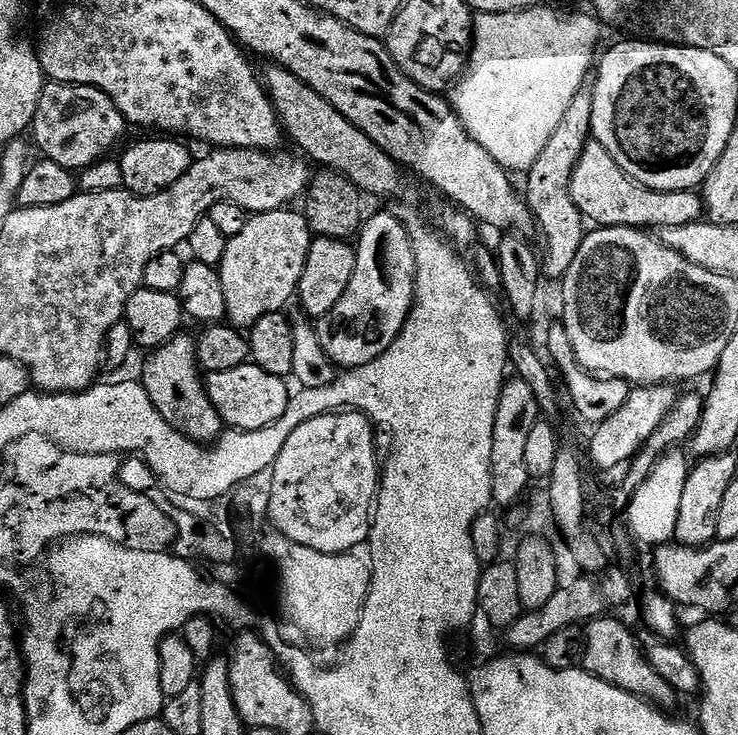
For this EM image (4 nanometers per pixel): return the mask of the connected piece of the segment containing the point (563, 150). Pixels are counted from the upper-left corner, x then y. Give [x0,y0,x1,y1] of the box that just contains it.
[526,86,593,282]

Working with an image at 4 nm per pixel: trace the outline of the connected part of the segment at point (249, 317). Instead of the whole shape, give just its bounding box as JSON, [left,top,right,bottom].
[218,210,314,329]

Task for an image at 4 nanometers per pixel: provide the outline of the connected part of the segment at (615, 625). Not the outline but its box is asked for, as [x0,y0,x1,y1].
[582,615,678,710]

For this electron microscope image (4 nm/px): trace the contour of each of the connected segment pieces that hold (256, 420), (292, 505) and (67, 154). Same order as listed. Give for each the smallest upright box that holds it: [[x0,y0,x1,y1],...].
[[206,362,290,432],[260,416,376,552],[30,82,124,170]]

